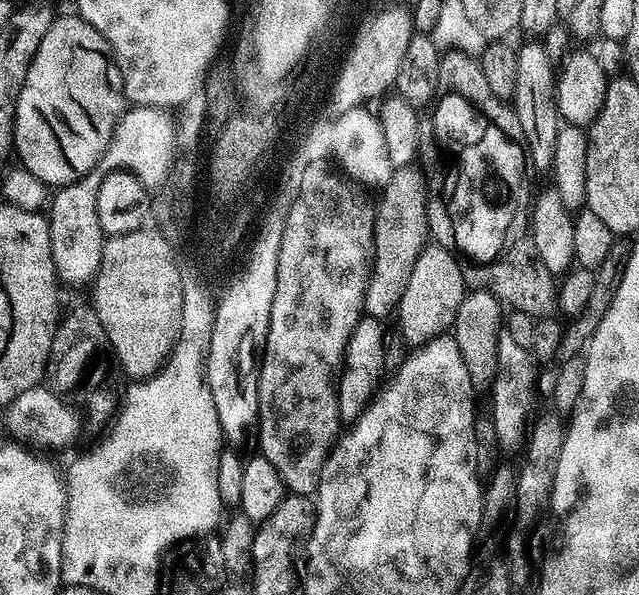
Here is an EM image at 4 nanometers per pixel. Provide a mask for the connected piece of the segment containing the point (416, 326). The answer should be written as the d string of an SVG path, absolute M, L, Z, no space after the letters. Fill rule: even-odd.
M433 244L423 248L396 309L396 326L402 331L403 342L411 347L422 346L428 340L447 333L456 320L456 308L460 308L460 300L467 292L468 287L455 255Z

